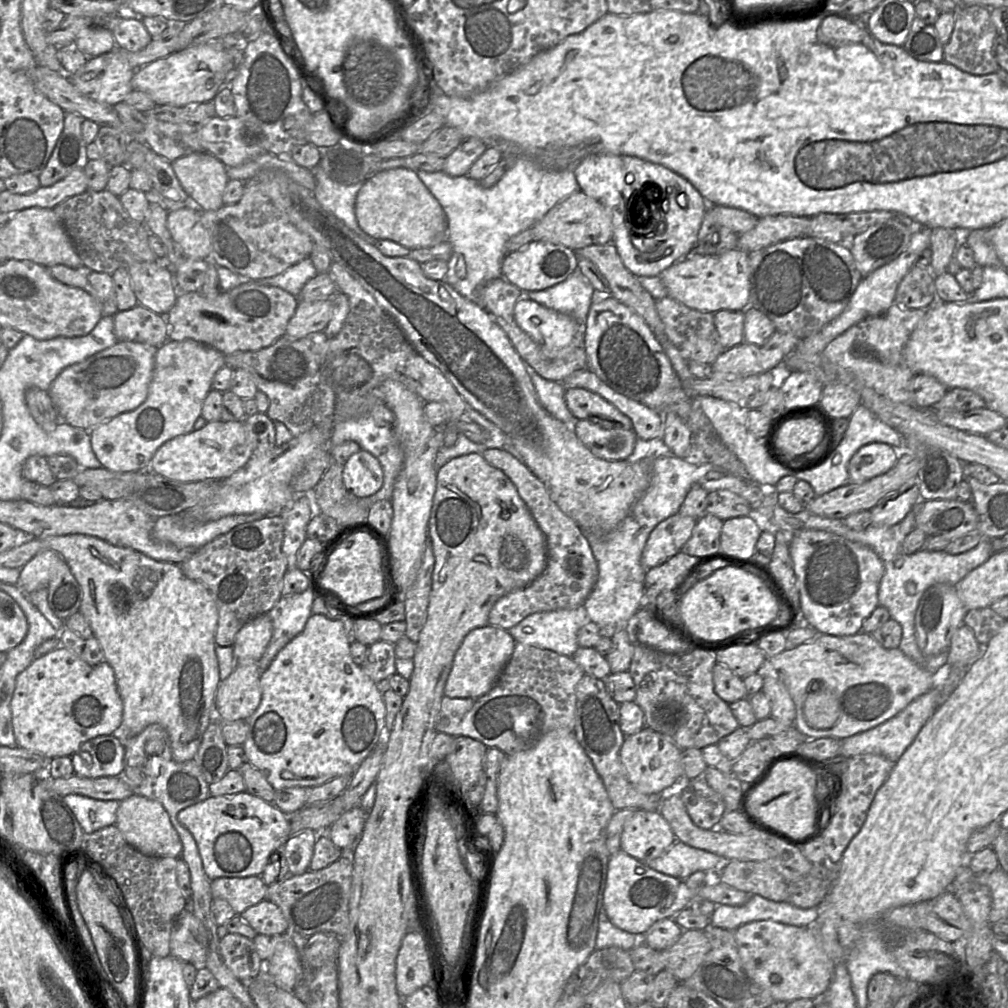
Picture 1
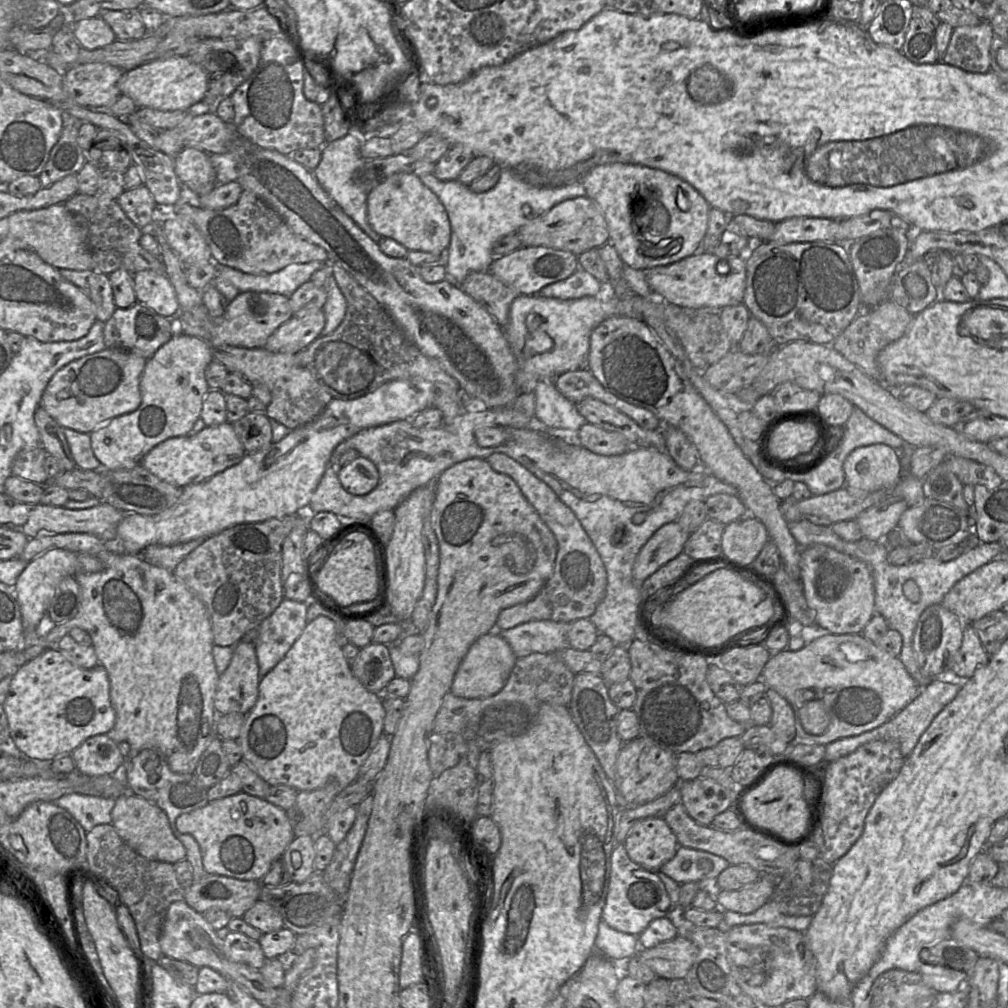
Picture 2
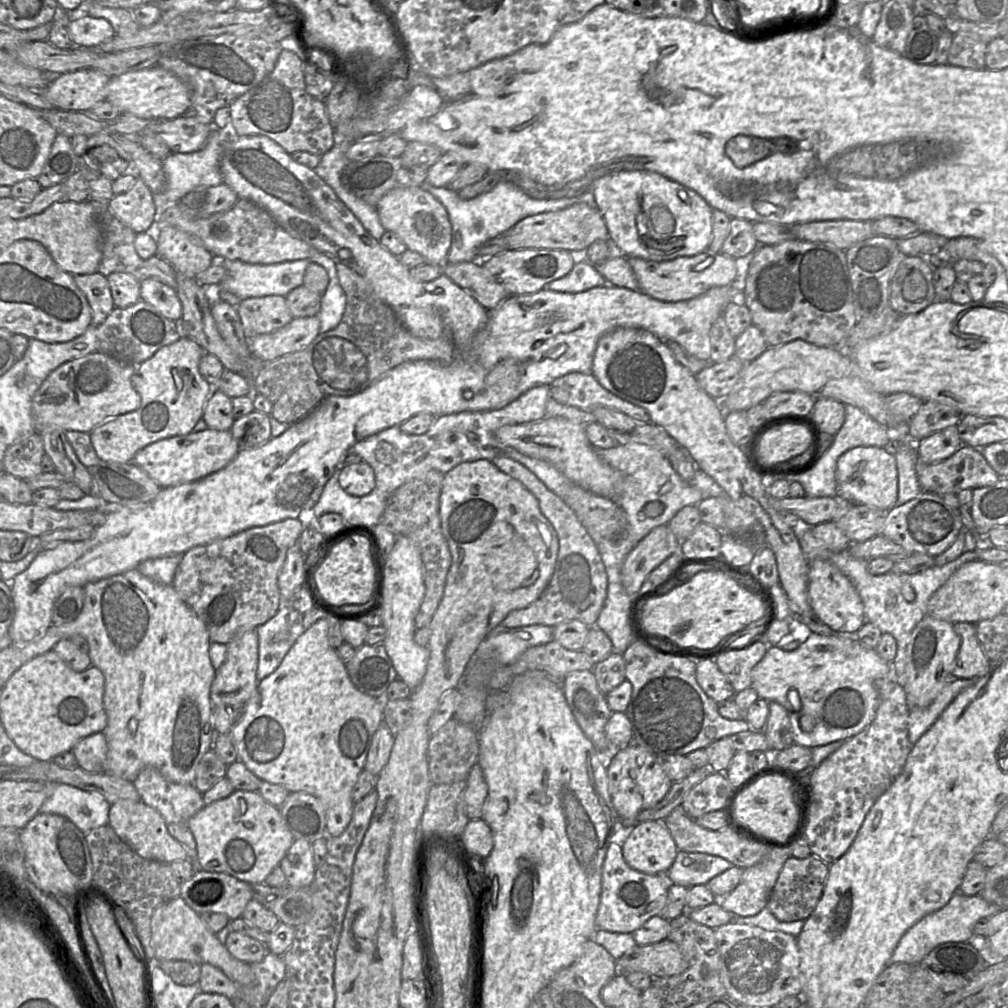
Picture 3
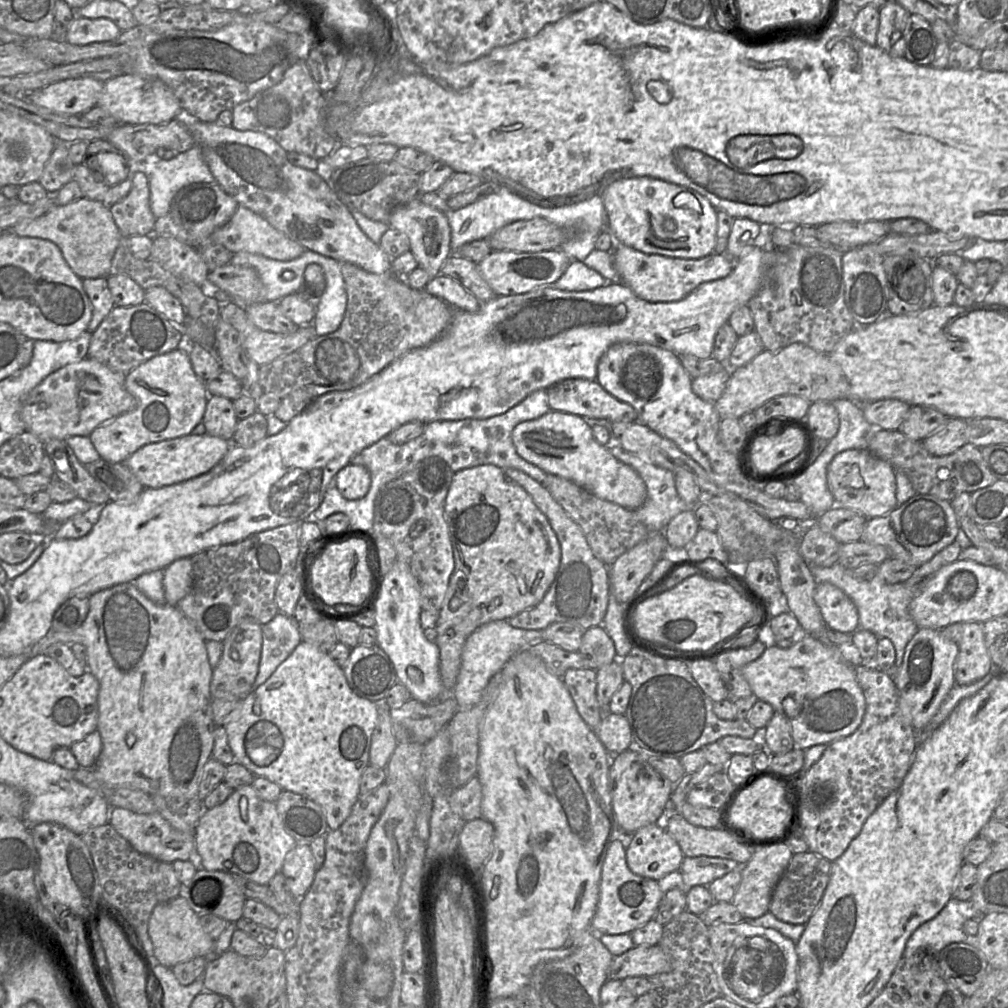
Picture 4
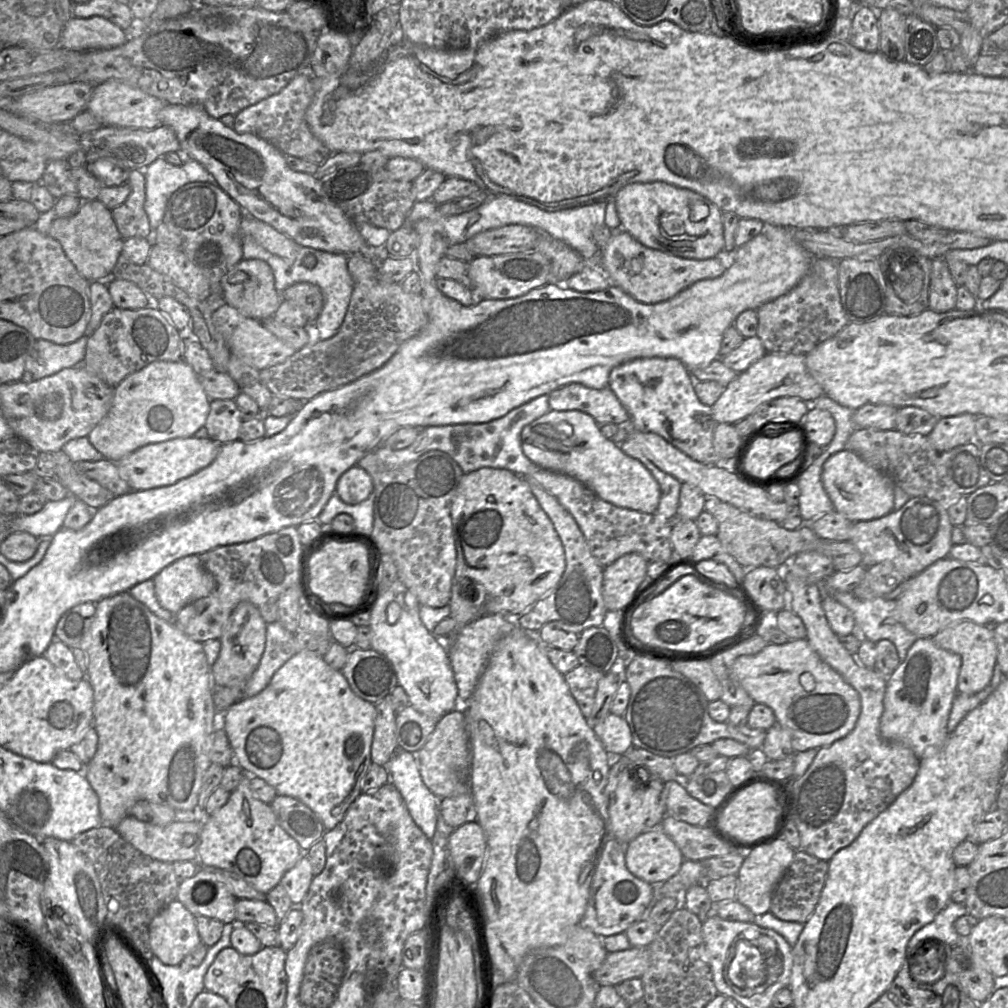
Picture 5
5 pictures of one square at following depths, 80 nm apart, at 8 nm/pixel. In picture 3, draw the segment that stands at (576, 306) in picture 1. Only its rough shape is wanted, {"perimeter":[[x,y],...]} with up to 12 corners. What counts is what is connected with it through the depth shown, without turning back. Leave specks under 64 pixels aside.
{"perimeter":[[576,262],[565,276],[544,289],[579,293],[603,286],[594,265]]}

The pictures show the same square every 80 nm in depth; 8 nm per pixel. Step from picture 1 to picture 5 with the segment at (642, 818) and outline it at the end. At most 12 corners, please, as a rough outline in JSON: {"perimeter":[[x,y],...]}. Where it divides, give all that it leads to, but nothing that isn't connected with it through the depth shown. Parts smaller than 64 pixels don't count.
{"perimeter":[[660,828],[625,845],[627,869],[663,884],[684,856]]}

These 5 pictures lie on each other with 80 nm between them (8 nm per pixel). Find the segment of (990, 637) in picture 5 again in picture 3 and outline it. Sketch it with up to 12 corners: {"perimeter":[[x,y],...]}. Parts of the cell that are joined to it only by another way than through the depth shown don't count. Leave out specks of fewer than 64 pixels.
{"perimeter":[[956,623],[961,639],[952,674],[978,679],[990,660],[975,625]]}

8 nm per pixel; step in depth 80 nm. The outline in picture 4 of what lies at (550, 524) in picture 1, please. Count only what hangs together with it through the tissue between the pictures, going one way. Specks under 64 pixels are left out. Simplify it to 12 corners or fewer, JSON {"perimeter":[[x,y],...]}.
{"perimeter":[[503,469],[547,517],[561,547],[542,601],[508,619],[544,630],[600,626],[608,567],[550,492],[526,473]]}

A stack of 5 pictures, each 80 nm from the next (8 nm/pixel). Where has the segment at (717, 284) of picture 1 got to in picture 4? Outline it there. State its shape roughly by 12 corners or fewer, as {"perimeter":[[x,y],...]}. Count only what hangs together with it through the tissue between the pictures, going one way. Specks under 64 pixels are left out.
{"perimeter":[[615,242],[620,282],[648,302],[681,300],[733,259],[646,254]]}

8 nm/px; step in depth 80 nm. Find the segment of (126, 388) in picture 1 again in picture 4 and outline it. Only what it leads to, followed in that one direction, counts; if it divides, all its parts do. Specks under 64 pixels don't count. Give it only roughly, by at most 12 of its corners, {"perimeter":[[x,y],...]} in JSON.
{"perimeter":[[89,357],[23,401],[43,443],[89,436],[136,407],[124,374]]}

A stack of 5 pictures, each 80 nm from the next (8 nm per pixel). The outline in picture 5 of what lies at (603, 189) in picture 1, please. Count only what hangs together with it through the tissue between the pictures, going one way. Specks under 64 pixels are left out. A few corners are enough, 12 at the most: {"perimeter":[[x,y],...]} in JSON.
{"perimeter":[[654,181],[612,199],[620,229],[683,258],[724,258],[723,212]]}

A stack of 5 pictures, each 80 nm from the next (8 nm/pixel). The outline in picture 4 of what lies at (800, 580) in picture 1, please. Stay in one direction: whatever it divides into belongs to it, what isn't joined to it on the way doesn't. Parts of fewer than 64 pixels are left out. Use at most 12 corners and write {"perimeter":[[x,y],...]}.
{"perimeter":[[817,583],[814,601],[830,629],[859,629],[855,604],[836,586]]}

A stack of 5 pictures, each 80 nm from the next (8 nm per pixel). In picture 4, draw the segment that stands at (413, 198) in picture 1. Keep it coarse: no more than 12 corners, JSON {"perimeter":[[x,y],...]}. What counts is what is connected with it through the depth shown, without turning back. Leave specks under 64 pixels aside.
{"perimeter":[[419,197],[388,225],[404,233],[430,279],[451,255],[447,217]]}

